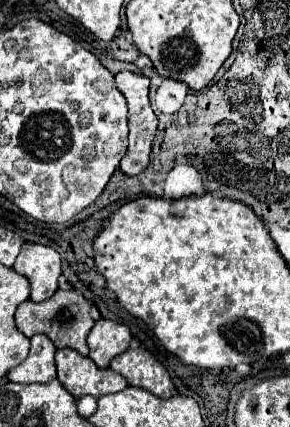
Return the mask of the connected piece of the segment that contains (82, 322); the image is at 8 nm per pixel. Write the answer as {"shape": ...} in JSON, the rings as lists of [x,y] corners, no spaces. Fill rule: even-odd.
{"shape":[[[74,288],[70,290],[56,290],[52,298],[44,300],[44,302],[32,302],[32,300],[24,300],[18,308],[16,308],[16,326],[24,336],[34,336],[36,332],[42,332],[46,336],[50,336],[50,340],[54,342],[56,348],[76,348],[82,356],[88,356],[88,344],[86,344],[86,336],[90,332],[90,328],[94,326],[94,320],[90,318],[90,308],[92,304]]]}

